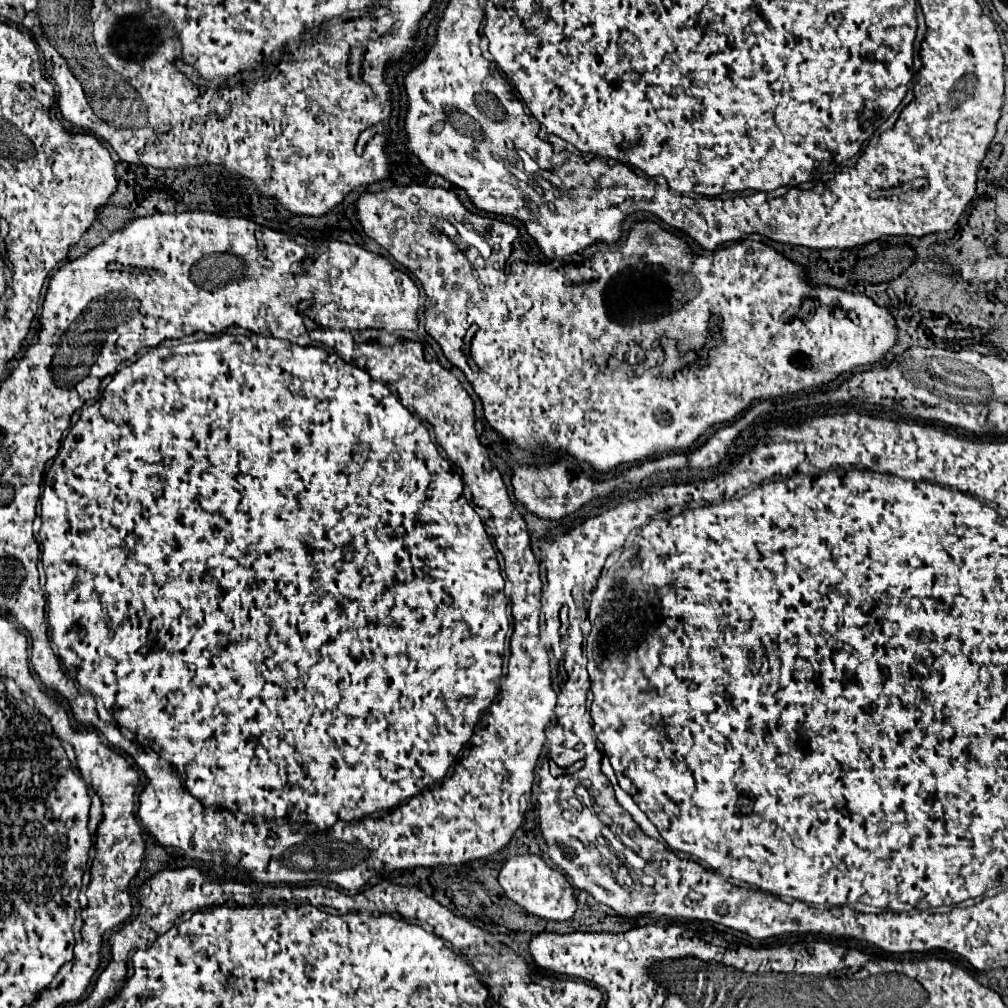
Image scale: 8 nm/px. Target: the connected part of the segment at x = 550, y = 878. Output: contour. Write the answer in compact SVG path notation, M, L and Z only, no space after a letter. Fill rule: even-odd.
M534 854L512 856L502 866L498 882L504 888L506 896L516 904L520 904L528 914L540 916L544 920L564 922L564 920L570 920L576 912L576 898L570 882L558 870L552 870L540 856L534 856Z

